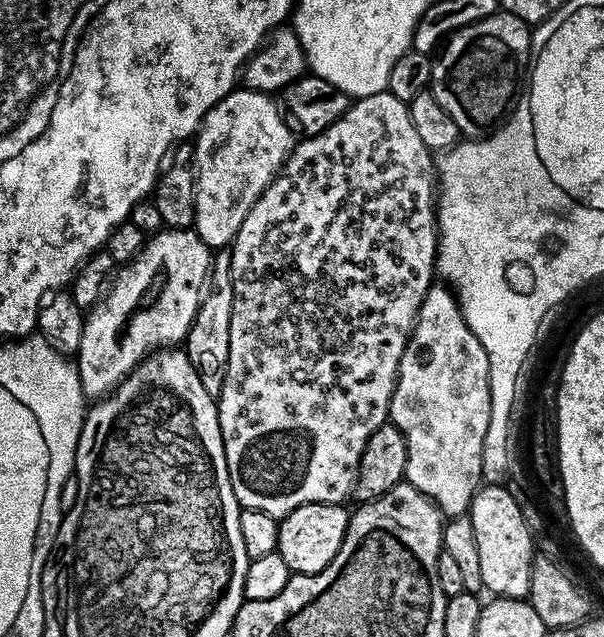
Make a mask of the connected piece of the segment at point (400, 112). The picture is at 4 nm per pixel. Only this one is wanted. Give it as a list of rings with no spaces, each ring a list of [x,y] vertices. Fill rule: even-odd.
[[[388,91],[361,96],[353,99],[348,105],[346,114],[334,126],[322,130],[322,134],[305,136],[293,147],[292,153],[284,161],[280,172],[266,186],[263,194],[254,202],[250,214],[242,222],[238,230],[236,239],[230,245],[232,253],[232,281],[234,282],[234,306],[230,314],[230,358],[226,362],[226,382],[222,382],[222,390],[216,400],[216,409],[220,415],[220,429],[222,430],[222,442],[224,443],[224,453],[226,454],[226,466],[230,474],[230,486],[236,495],[241,509],[253,508],[262,510],[266,514],[277,518],[289,516],[298,506],[307,504],[344,504],[347,496],[353,495],[356,486],[356,475],[360,472],[360,459],[364,453],[366,442],[374,430],[378,430],[388,420],[388,407],[392,391],[396,385],[396,375],[398,374],[398,362],[402,362],[402,354],[406,350],[408,335],[412,333],[412,328],[416,324],[416,315],[422,306],[422,298],[426,298],[428,289],[434,283],[434,273],[436,272],[436,246],[438,243],[438,233],[436,230],[436,205],[438,203],[438,164],[434,159],[433,153],[429,152],[426,146],[422,146],[422,138],[418,138],[418,133],[414,131],[414,122],[410,122],[408,105],[404,104],[394,94]]]

